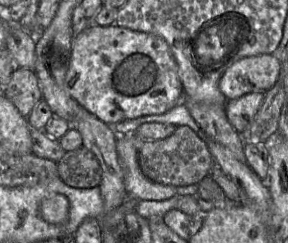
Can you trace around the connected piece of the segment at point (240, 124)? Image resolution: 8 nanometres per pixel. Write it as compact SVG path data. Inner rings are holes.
M249 93L237 99L227 101L225 112L229 123L243 134L251 124L263 102L264 93Z

